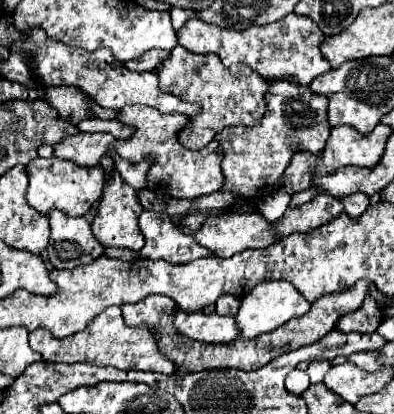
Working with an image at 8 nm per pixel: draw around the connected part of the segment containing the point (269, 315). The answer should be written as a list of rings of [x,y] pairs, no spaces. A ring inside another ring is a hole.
[[[267,280],[267,282],[257,284],[249,294],[245,294],[235,320],[237,320],[237,326],[241,328],[241,336],[255,338],[259,334],[277,330],[281,324],[289,322],[291,318],[303,316],[305,312],[309,312],[309,308],[311,308],[311,304],[295,290],[295,286],[291,282]]]

